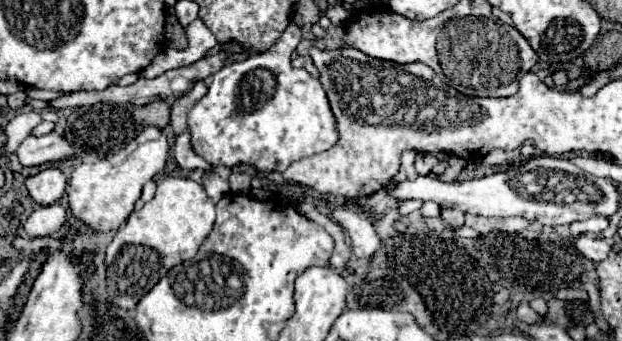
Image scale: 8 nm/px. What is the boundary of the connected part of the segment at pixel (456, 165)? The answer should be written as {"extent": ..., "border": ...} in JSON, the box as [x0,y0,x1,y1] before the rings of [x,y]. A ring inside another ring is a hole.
{"extent":[441,157,465,181],"border":[[[449,157],[449,169],[441,175],[441,179],[443,179],[443,181],[453,181],[463,167],[465,167],[465,161],[463,161],[463,159],[459,159],[459,157]]]}

